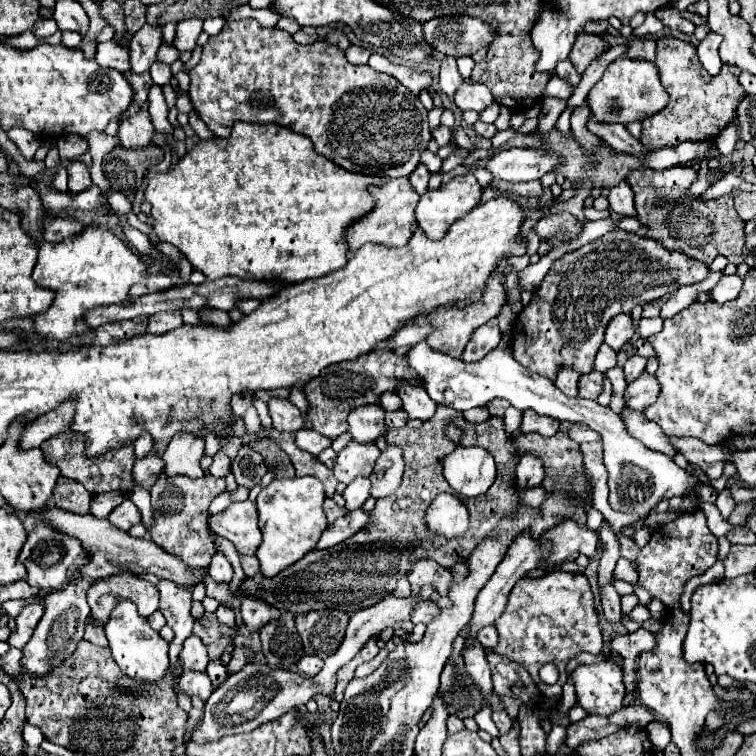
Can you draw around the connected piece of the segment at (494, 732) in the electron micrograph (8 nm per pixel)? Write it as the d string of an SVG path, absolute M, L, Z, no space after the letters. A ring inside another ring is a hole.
M486 706L486 708L482 708L482 710L474 716L474 720L478 722L480 730L488 732L492 738L498 738L498 728L496 728L496 724L494 724L494 722L492 722L492 718L490 718L490 708L488 708L488 706Z

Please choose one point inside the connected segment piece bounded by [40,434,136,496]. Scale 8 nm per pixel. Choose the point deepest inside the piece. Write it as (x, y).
(113, 471)

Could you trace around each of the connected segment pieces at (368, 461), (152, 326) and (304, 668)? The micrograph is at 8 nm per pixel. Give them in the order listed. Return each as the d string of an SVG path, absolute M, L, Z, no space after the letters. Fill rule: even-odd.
M354 440L338 454L334 464L334 476L338 482L350 484L354 478L368 478L374 472L380 450L376 444L356 444Z
M160 312L156 316L148 318L148 334L166 334L178 326L182 326L182 314L180 312Z
M304 656L300 662L298 662L298 670L304 674L304 676L316 676L316 672L320 672L322 668L322 660L316 658L316 656Z

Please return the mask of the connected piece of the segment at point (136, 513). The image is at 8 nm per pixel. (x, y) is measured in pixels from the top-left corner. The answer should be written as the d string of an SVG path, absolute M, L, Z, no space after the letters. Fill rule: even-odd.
M124 500L120 506L116 506L110 512L108 520L120 530L130 530L134 524L140 522L140 510L136 508L136 504L132 500Z

